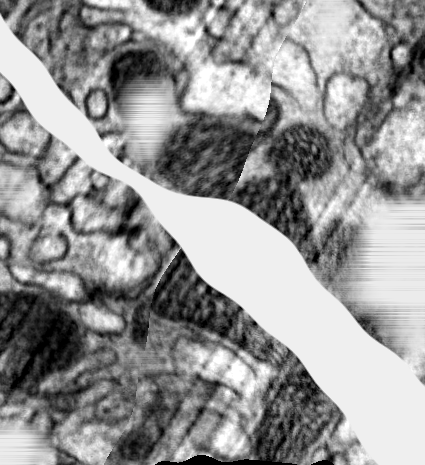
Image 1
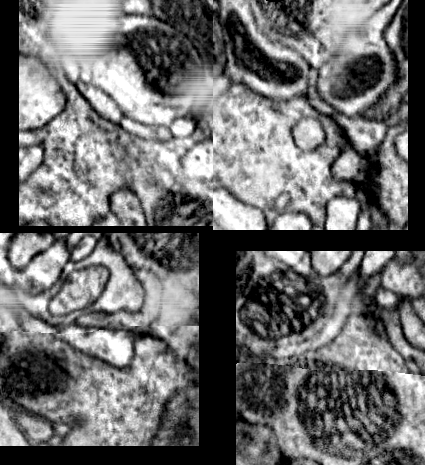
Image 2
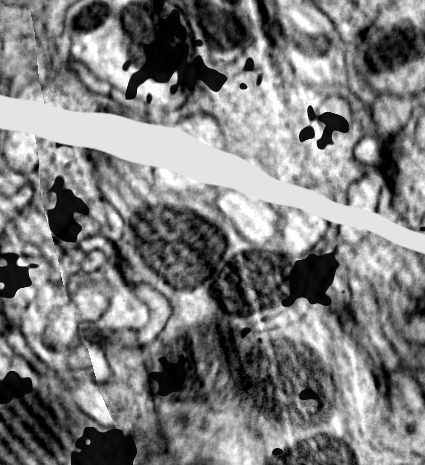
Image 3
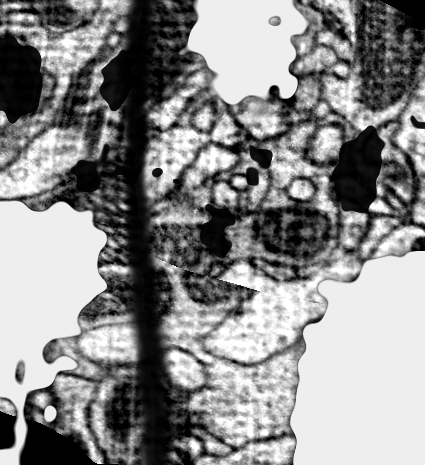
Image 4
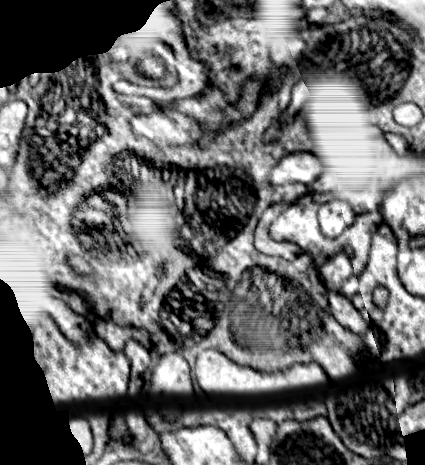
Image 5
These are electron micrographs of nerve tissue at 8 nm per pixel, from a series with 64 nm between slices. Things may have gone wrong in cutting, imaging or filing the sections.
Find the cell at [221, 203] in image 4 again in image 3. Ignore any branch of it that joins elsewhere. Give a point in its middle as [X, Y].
[92, 262]

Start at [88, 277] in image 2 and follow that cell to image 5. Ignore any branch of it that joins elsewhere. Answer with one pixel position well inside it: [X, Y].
[331, 216]

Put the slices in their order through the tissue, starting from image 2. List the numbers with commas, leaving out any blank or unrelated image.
2, 3, 5, 1, 4

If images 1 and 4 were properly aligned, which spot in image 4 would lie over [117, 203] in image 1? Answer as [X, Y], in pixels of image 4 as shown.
[205, 185]

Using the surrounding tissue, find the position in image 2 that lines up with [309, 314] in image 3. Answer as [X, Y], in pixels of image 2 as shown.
[339, 335]

